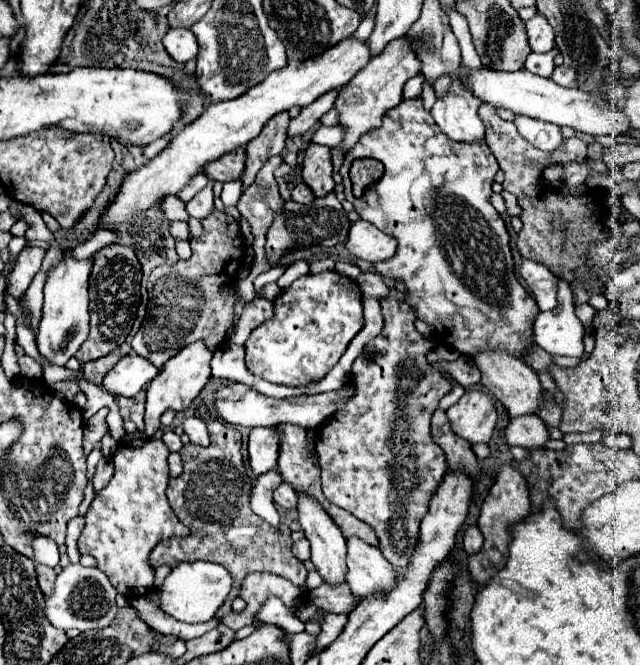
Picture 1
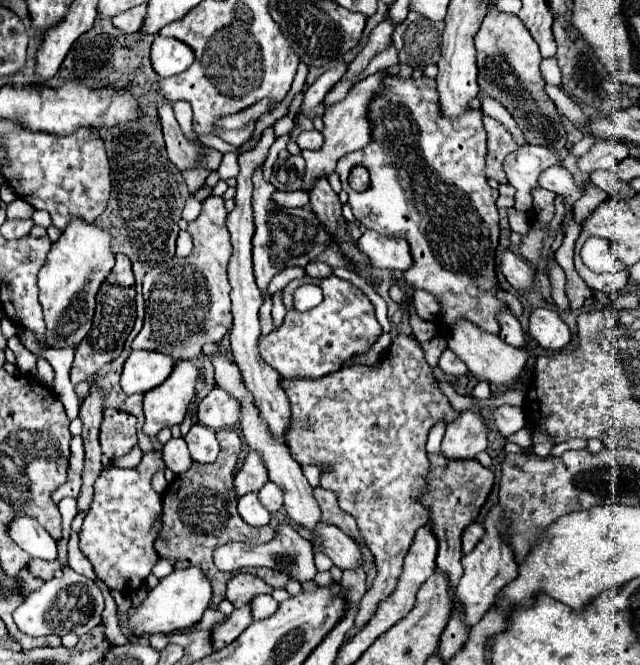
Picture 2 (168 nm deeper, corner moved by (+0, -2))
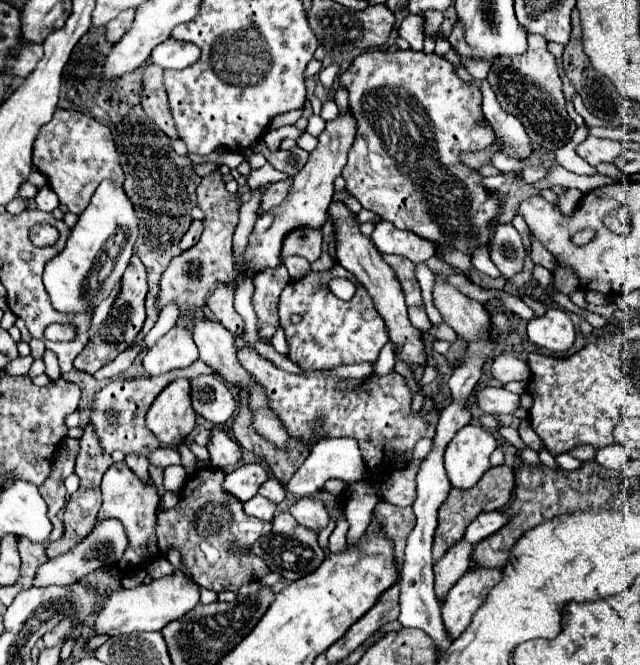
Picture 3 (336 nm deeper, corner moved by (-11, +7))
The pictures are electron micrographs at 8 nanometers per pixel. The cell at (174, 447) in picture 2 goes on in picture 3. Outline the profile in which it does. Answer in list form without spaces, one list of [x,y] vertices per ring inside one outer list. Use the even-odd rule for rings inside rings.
[[[157,448],[153,454],[147,456],[151,464],[157,466],[171,466],[171,464],[181,464],[181,454],[175,448]]]

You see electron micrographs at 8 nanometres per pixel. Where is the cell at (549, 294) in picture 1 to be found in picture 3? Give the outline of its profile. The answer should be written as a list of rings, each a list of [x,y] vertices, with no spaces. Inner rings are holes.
[[[499,224],[491,238],[491,260],[505,278],[513,278],[523,270],[523,242],[511,224]]]

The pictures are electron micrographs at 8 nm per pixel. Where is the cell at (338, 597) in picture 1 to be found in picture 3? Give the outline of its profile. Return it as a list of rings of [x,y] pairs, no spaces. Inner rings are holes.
[[[341,516],[339,522],[337,522],[337,526],[335,526],[335,530],[333,530],[333,534],[331,534],[331,538],[329,538],[329,550],[331,552],[337,554],[347,548],[347,540],[345,540],[347,528],[349,528],[349,524],[347,524],[347,520]]]

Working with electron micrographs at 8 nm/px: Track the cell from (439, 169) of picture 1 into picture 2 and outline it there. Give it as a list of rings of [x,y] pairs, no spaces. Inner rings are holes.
[[[386,75],[384,89],[370,101],[368,119],[372,125],[372,141],[364,149],[342,157],[336,165],[342,189],[350,197],[348,203],[354,217],[366,227],[380,227],[380,231],[388,237],[402,237],[408,241],[414,265],[404,271],[404,279],[408,285],[438,297],[442,305],[440,321],[444,329],[448,329],[454,319],[464,317],[480,329],[498,335],[500,325],[496,321],[496,313],[506,307],[492,295],[492,291],[498,289],[494,271],[500,235],[496,209],[498,189],[492,189],[484,175],[486,131],[480,109],[468,109],[468,113],[462,113],[460,117],[444,117],[444,113],[440,113],[436,79],[404,79],[400,75]],[[356,165],[368,169],[370,173],[372,187],[364,193],[356,193],[348,185],[348,175]]]

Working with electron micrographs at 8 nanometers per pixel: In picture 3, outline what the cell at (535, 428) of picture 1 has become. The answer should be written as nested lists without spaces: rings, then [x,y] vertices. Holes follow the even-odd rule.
[[[487,386],[477,394],[477,404],[485,414],[512,415],[520,407],[520,397],[502,387]]]

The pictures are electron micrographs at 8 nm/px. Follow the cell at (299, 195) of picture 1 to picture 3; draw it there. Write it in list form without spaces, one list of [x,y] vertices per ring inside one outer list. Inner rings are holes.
[[[287,178],[287,180],[281,180],[281,182],[275,182],[265,194],[263,194],[263,200],[261,200],[261,210],[269,210],[269,208],[273,208],[273,206],[277,206],[277,204],[281,204],[283,200],[285,200],[285,196],[289,194],[289,188],[291,188],[291,178]]]

